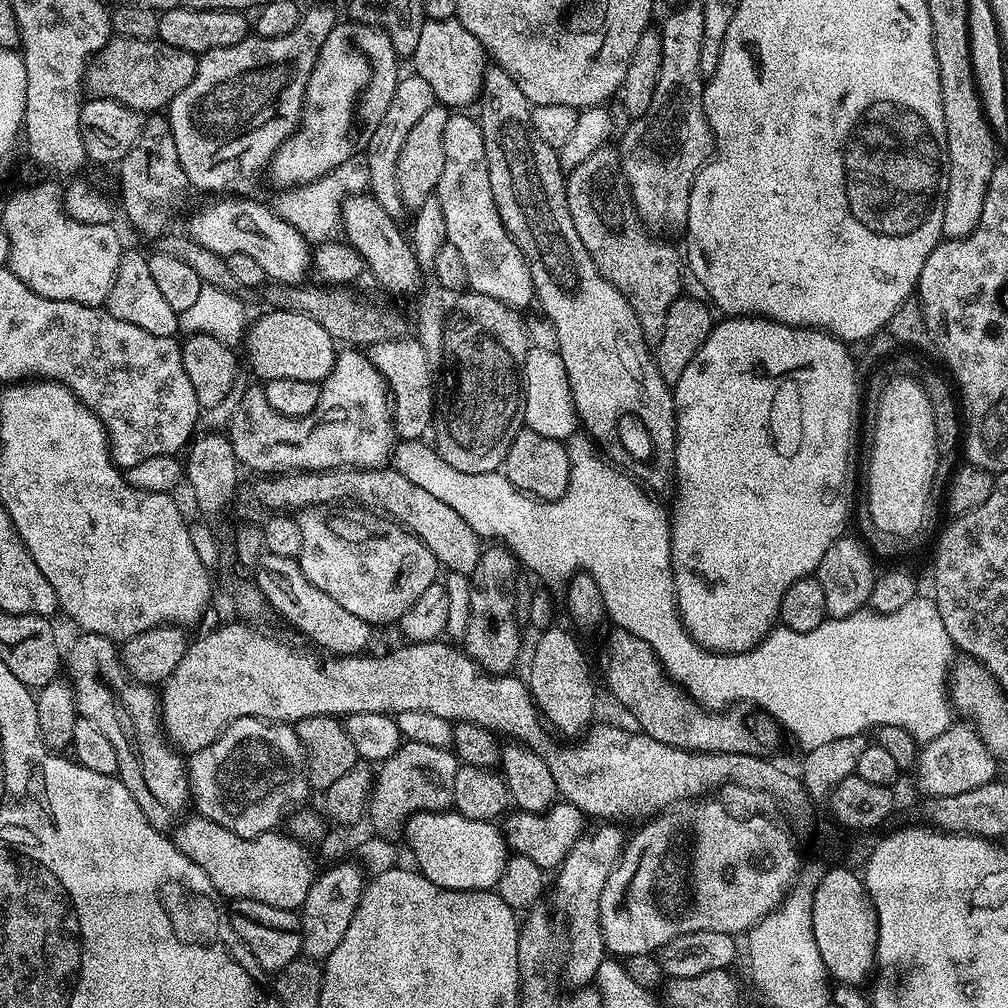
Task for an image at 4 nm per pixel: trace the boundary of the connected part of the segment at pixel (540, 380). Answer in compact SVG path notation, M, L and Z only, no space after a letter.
M529 347L524 367L522 369L522 420L534 434L542 434L542 438L554 438L567 441L577 431L576 407L570 394L570 382L566 378L566 366L562 366L562 358L555 347L536 348Z

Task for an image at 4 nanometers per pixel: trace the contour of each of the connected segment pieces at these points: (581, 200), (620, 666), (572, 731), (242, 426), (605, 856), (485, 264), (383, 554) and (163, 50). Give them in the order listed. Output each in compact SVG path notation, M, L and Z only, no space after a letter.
M615 147L594 150L586 162L575 165L567 173L566 183L570 218L574 218L574 230L578 230L582 246L586 246L600 273L628 299L634 314L638 314L646 339L659 340L662 326L666 326L666 310L682 295L681 253L679 256L664 241L667 239L648 231L632 200Z
M613 627L611 631L604 640L604 680L608 683L609 694L622 707L628 708L629 714L636 719L635 727L644 735L671 748L687 748L690 752L733 752L765 758L773 755L771 752L780 744L782 729L768 713L749 710L744 706L731 707L721 714L701 708L691 696L669 679L660 665L660 659L656 657L651 646L642 642L642 638L630 634L624 628Z
M551 626L543 631L530 660L526 683L537 709L564 736L583 735L594 716L596 692L588 662L575 638L566 630Z
M344 350L337 355L336 364L332 367L332 373L320 384L320 397L318 406L310 414L302 418L286 418L286 414L278 414L270 402L266 402L266 394L263 387L250 386L242 394L241 400L238 401L238 407L235 408L234 414L229 418L226 425L226 435L228 441L234 446L234 454L237 460L245 469L253 468L256 472L272 472L268 474L291 474L294 472L326 472L338 468L378 468L389 463L394 447L393 422L390 415L390 393L385 385L385 381L379 372L369 362L367 355L358 350Z
M604 822L601 828L592 828L585 831L574 842L574 846L566 854L564 861L559 864L556 888L564 899L564 912L568 915L568 940L572 943L572 957L566 960L566 972L578 986L595 981L598 966L606 959L606 949L602 938L600 925L600 899L602 890L616 869L620 855L624 852L626 832L615 828L615 823Z
M468 114L449 115L446 131L442 134L446 163L442 166L442 178L438 178L435 196L442 202L442 215L446 217L447 243L452 244L462 257L467 287L471 291L486 294L486 298L494 298L508 308L524 310L534 300L528 263L502 226L494 206L480 121L475 115L464 115Z
M308 510L299 517L302 526L302 554L298 558L302 574L318 588L322 594L328 594L338 606L350 610L350 614L358 614L367 624L395 625L418 602L422 590L426 586L437 583L438 565L434 554L430 554L427 546L411 532L399 527L388 526L384 533L352 532L352 524L344 516L319 516L316 510Z
M113 35L107 46L92 57L86 88L93 97L101 100L117 100L141 114L156 114L167 109L174 97L194 82L197 59L197 53L166 46L158 38L135 40Z

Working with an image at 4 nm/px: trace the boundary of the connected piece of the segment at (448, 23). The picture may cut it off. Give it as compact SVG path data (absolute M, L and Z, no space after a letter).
M425 19L418 46L414 46L410 57L415 75L426 78L430 90L434 90L437 101L449 110L464 110L467 104L475 105L480 99L480 86L486 71L484 47L462 26L459 20Z

